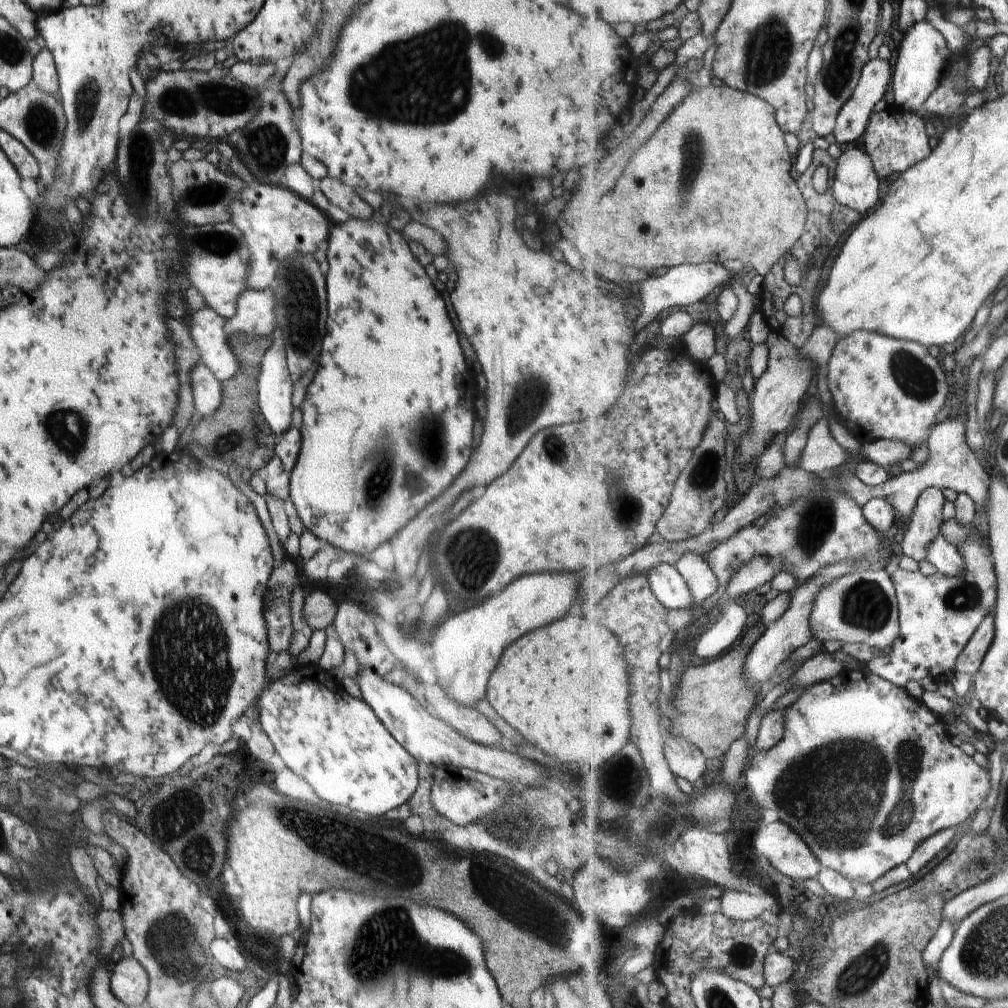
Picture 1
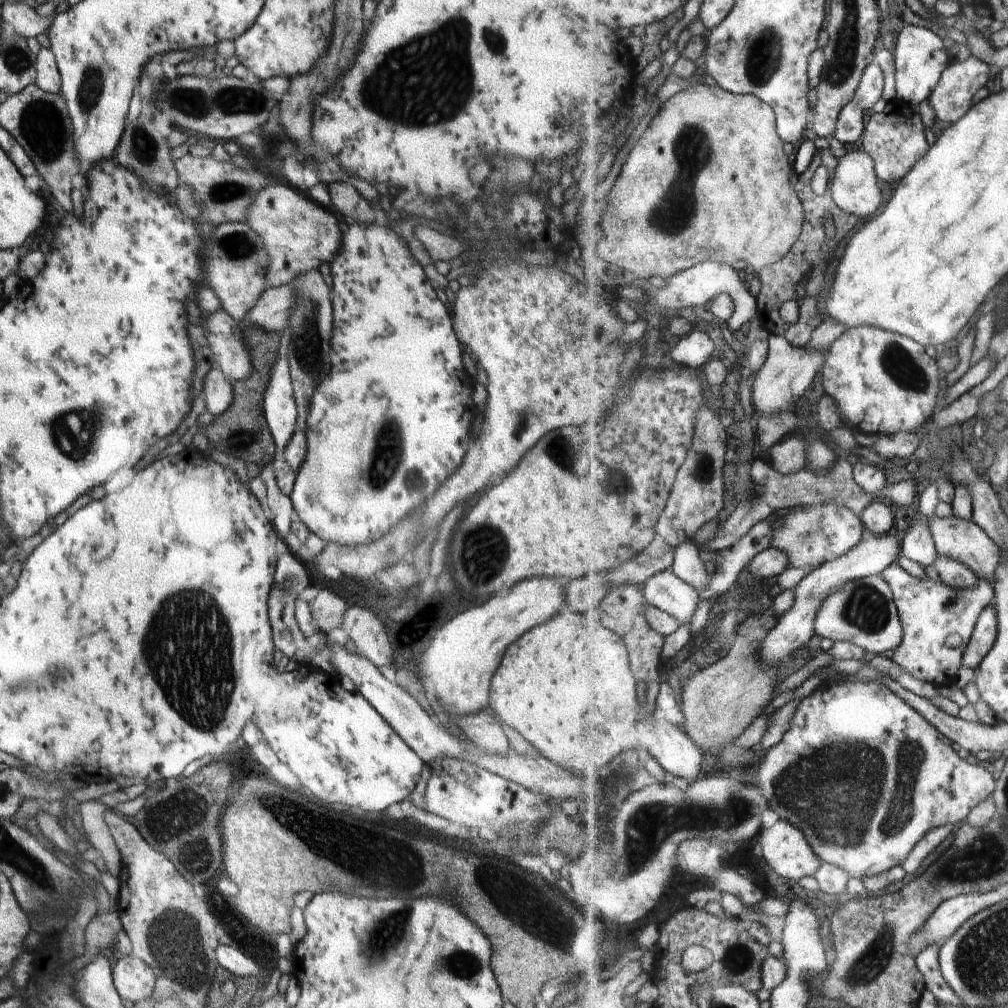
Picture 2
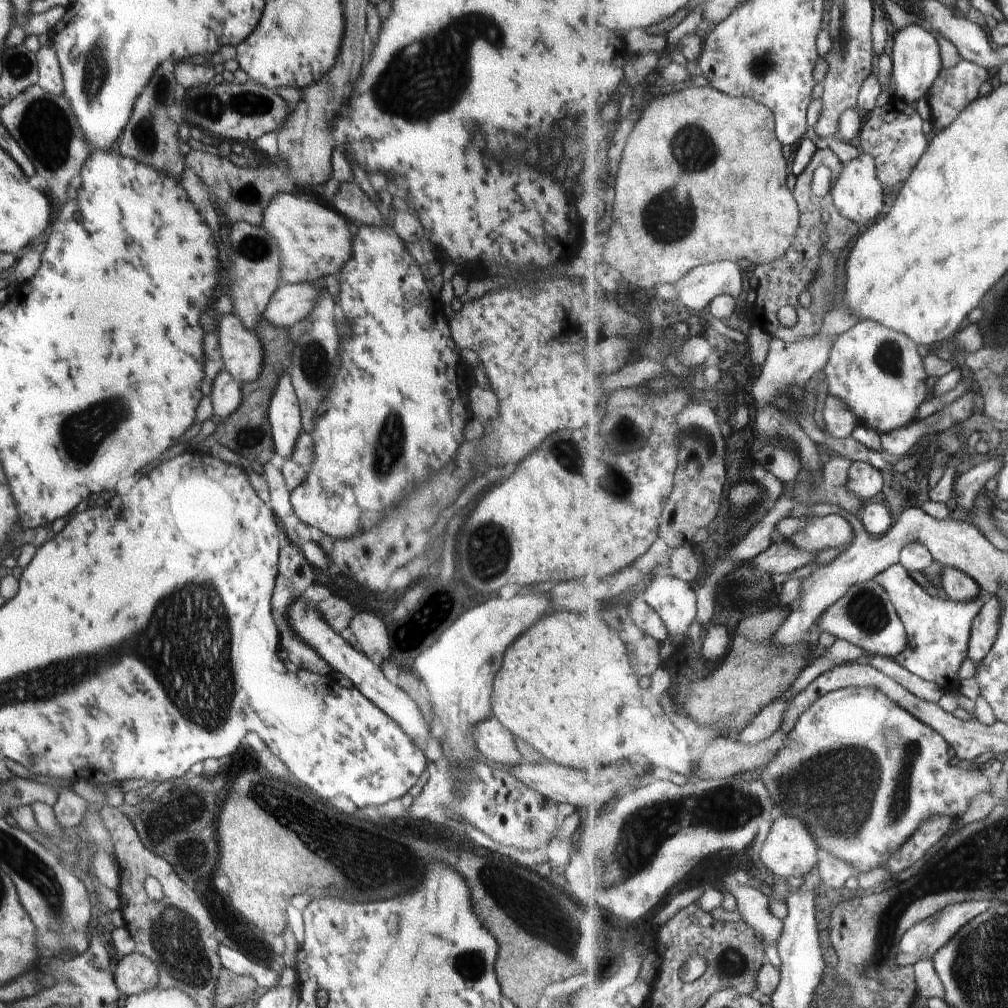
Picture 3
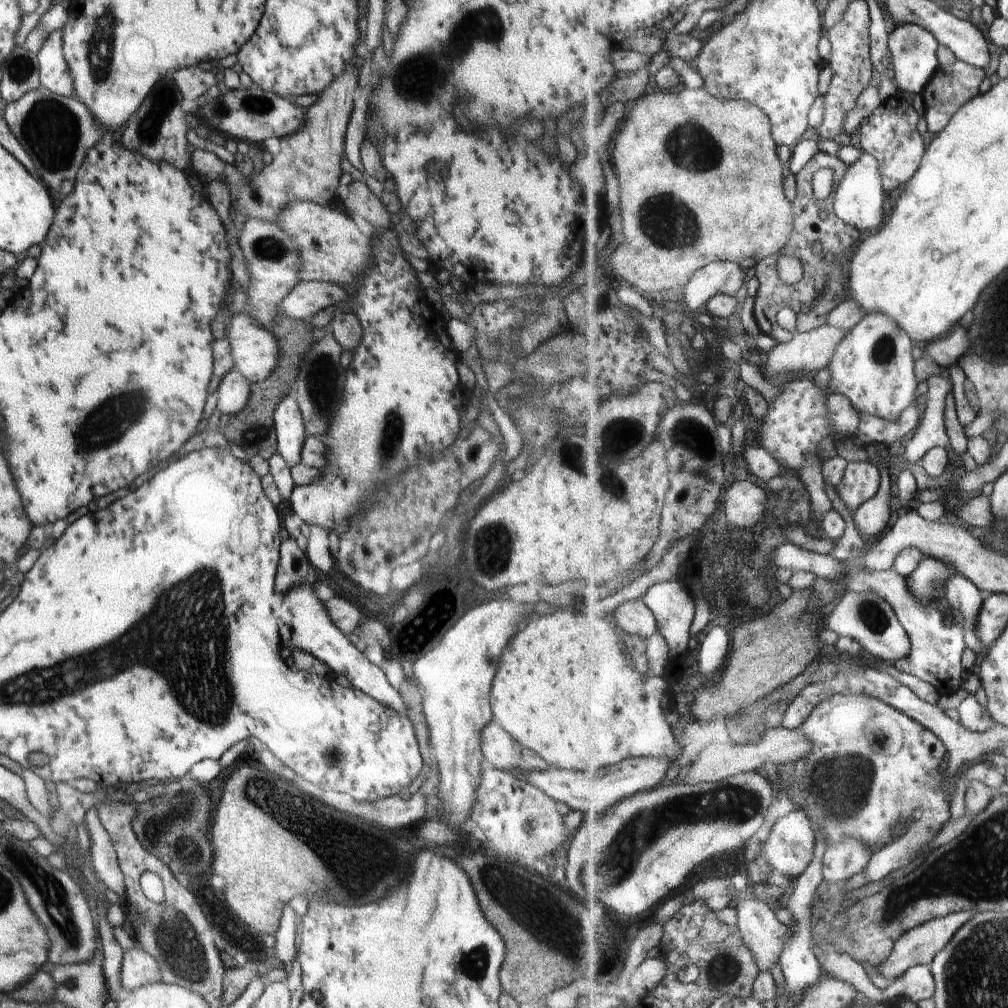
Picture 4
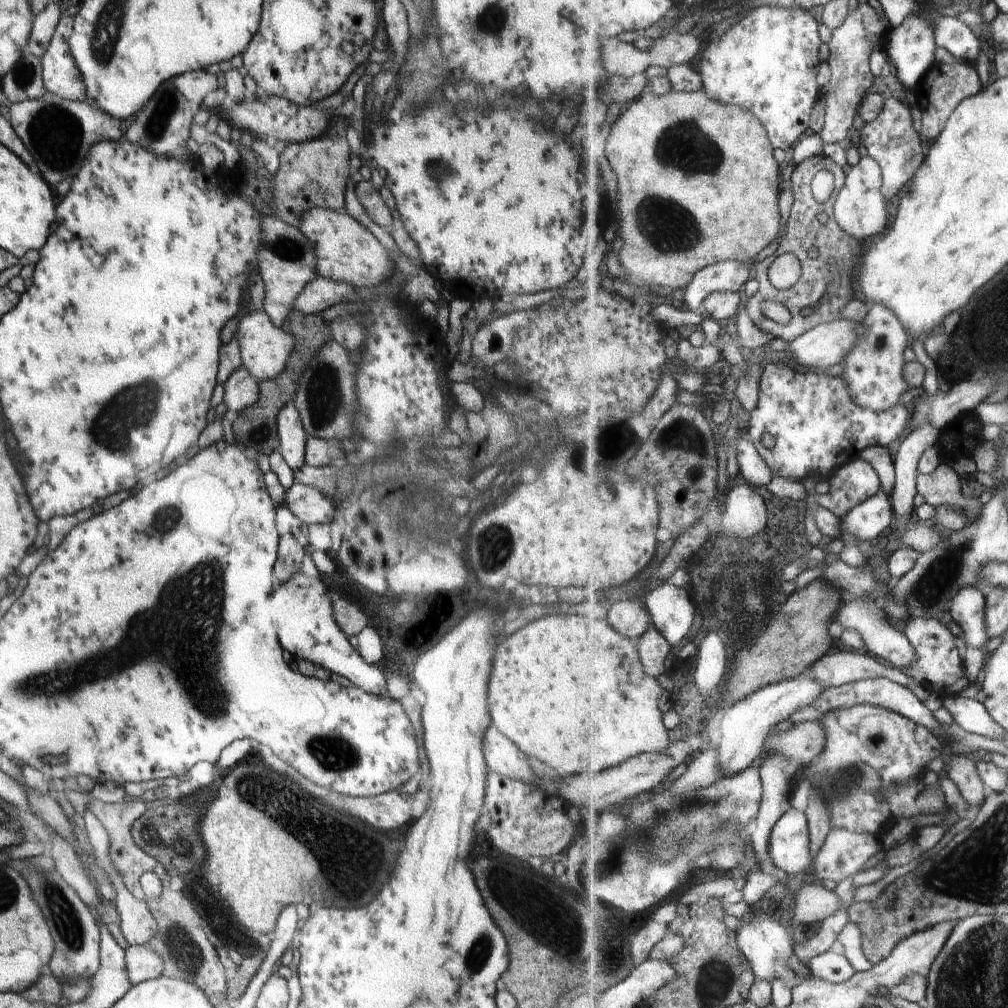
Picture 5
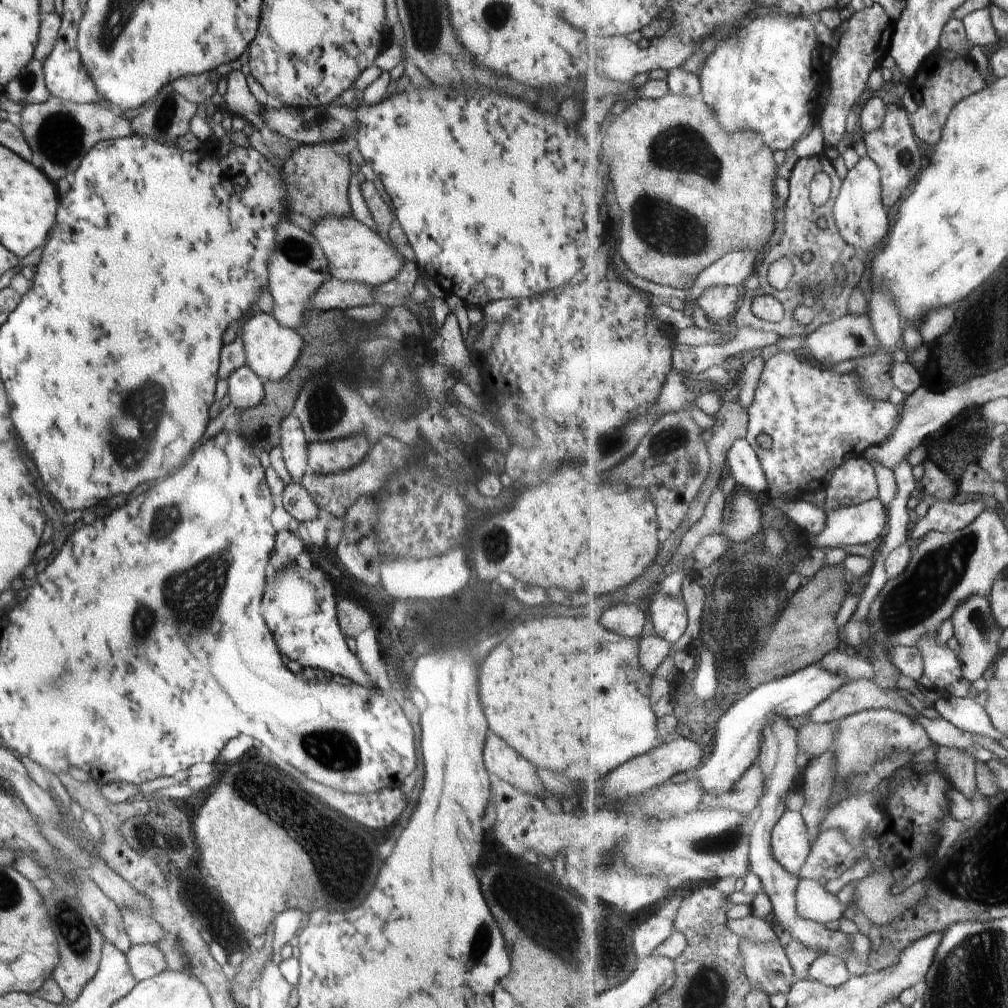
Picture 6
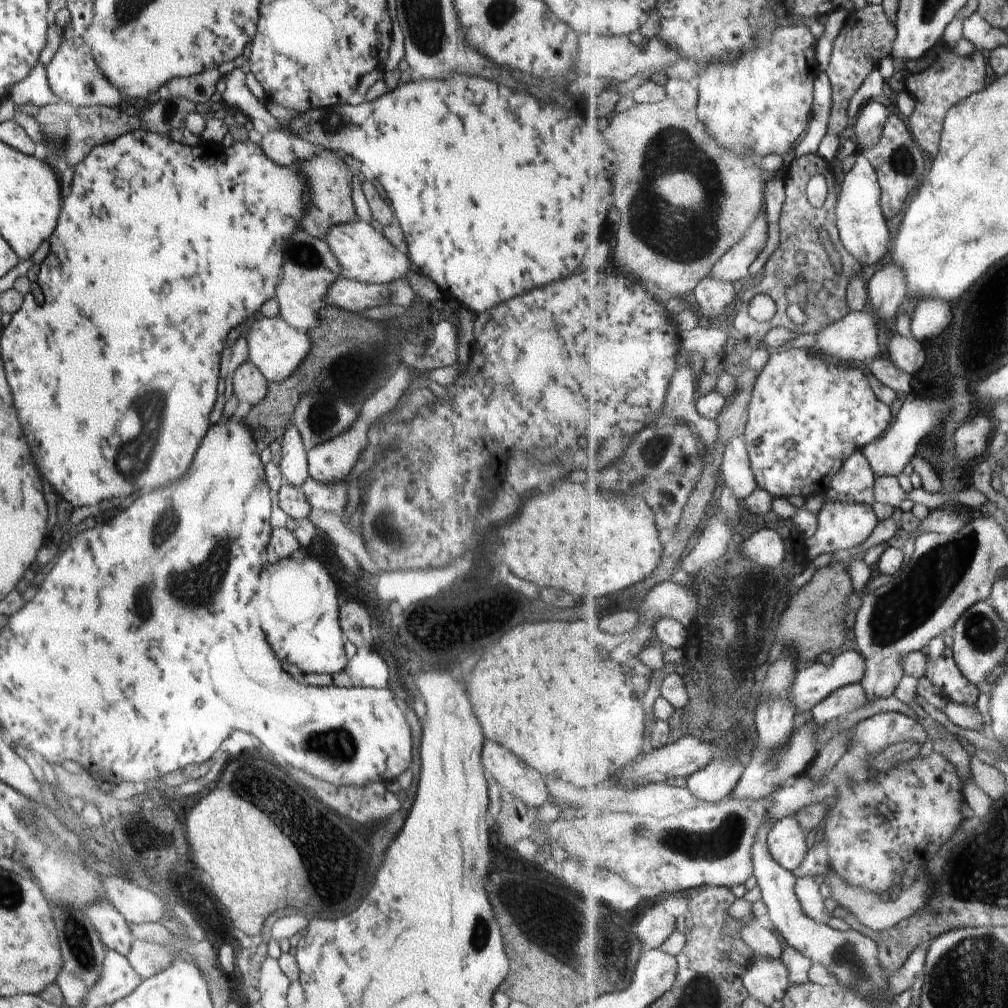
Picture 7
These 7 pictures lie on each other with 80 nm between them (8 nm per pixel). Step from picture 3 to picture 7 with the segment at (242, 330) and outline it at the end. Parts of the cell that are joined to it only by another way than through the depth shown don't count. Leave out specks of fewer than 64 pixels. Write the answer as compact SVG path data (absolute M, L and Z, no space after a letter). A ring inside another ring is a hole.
M279 316L257 319L250 326L246 340L249 346L249 361L258 368L268 381L282 382L288 377L292 378L292 374L311 349L310 337L306 333L291 327Z

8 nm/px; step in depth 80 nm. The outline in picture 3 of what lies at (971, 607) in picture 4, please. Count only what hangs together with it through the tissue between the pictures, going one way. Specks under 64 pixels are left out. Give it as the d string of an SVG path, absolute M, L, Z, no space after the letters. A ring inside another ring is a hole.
M943 565L944 574L942 574L942 591L962 602L972 602L978 596L981 596L982 588L980 584L968 572L962 568Z

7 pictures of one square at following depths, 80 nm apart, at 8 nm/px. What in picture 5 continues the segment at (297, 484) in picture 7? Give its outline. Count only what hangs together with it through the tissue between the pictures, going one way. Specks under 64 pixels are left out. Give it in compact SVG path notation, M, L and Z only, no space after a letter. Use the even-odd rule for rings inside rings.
M290 403L280 409L277 416L277 433L279 436L279 448L284 462L292 470L300 470L306 465L305 461L305 433L301 416Z

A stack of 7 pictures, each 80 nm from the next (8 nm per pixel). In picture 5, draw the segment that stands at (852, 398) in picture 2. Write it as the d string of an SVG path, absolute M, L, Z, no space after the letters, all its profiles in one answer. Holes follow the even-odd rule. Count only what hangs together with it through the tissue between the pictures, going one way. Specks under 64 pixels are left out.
M876 303L872 304L870 314L864 321L864 326L867 328L867 337L860 345L854 346L849 355L845 358L844 374L842 377L849 382L853 397L862 405L875 411L885 411L893 408L898 403L901 403L901 398L910 390L909 382L905 378L906 350L911 348L913 340L912 334L904 326L899 314L887 304Z

